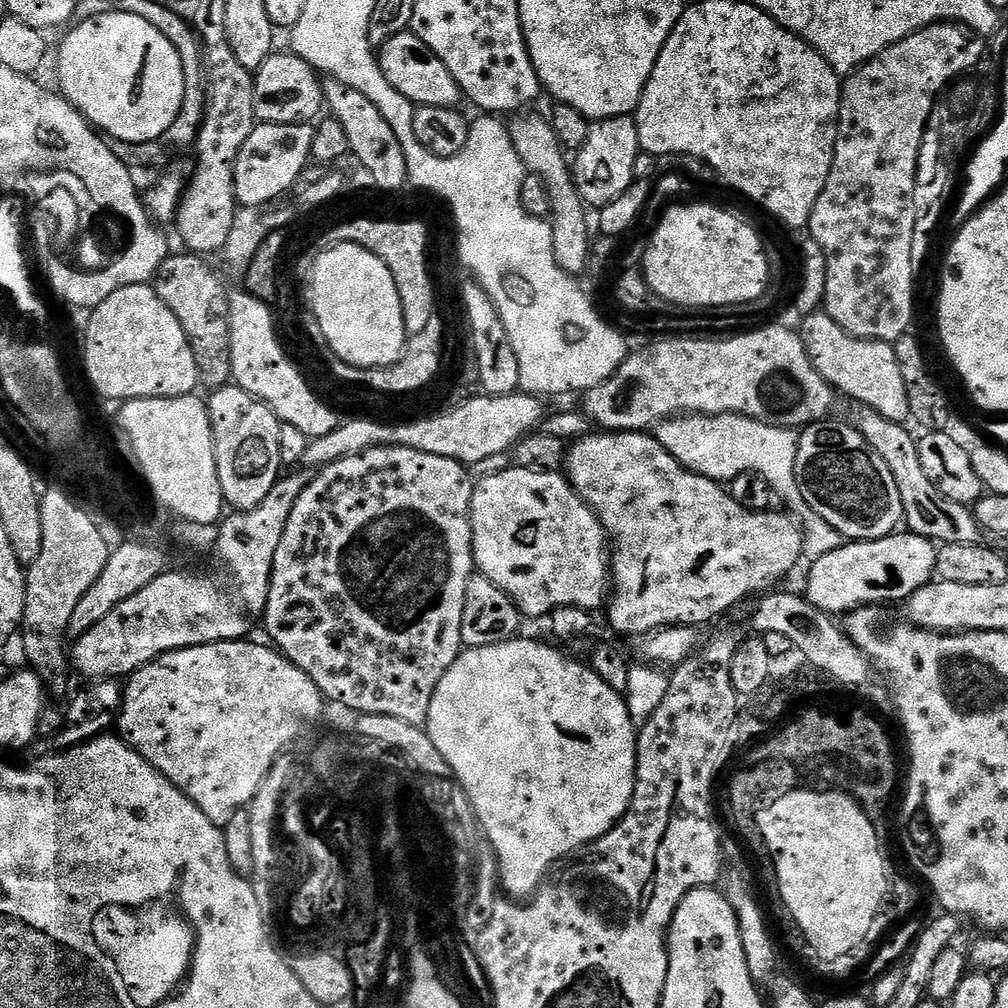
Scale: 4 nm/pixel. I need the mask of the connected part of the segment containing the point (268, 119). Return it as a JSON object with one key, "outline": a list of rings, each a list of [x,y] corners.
{"outline":[[[273,51],[272,55],[266,58],[266,62],[262,62],[262,66],[255,69],[254,75],[256,78],[254,82],[254,110],[259,123],[306,124],[315,121],[321,115],[321,113],[319,114],[320,108],[322,112],[325,107],[324,86],[321,77],[315,68],[310,67],[302,58],[293,56],[291,51]]]}

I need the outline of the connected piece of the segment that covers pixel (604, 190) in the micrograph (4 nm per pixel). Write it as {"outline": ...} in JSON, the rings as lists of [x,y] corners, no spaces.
{"outline":[[[615,116],[593,123],[590,138],[586,138],[586,146],[575,153],[576,160],[574,156],[571,165],[576,189],[589,209],[605,208],[610,202],[614,202],[614,198],[626,194],[631,184],[636,183],[635,163],[641,151],[638,126],[632,116]]]}

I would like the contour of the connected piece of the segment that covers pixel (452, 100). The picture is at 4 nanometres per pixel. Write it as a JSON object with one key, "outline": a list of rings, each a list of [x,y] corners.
{"outline":[[[412,31],[396,34],[378,50],[378,59],[386,82],[398,90],[413,106],[446,106],[455,108],[462,100],[460,83],[452,77],[450,70],[432,53],[430,46],[422,42]]]}

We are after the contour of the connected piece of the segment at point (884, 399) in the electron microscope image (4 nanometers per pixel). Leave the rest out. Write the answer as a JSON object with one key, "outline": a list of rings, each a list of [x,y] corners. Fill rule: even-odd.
{"outline":[[[823,310],[807,313],[803,319],[798,335],[806,354],[818,374],[822,374],[824,381],[832,385],[841,397],[849,396],[857,400],[857,405],[874,410],[895,424],[904,424],[911,417],[906,382],[902,382],[902,366],[898,366],[898,354],[889,341],[858,338],[838,326],[838,322]]]}

